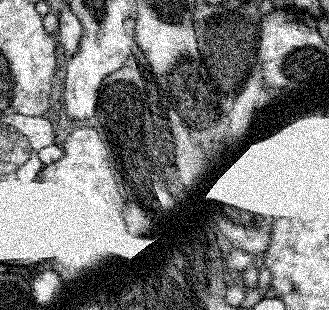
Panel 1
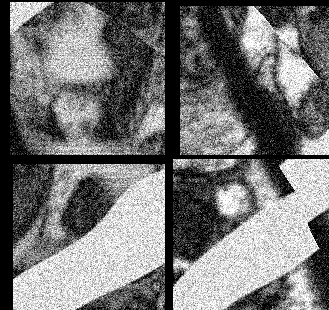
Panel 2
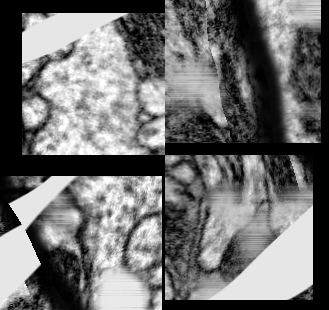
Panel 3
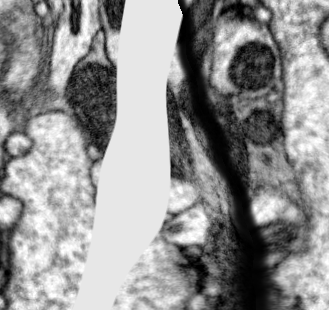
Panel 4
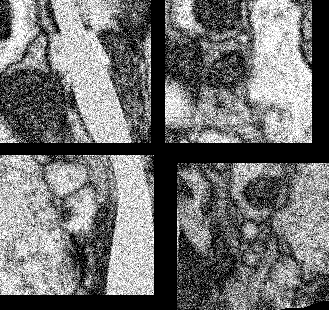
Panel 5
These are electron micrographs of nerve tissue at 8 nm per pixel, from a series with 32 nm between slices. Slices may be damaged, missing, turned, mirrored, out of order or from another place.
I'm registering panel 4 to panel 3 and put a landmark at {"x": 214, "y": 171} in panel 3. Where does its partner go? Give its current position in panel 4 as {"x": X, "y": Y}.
{"x": 58, "y": 7}

